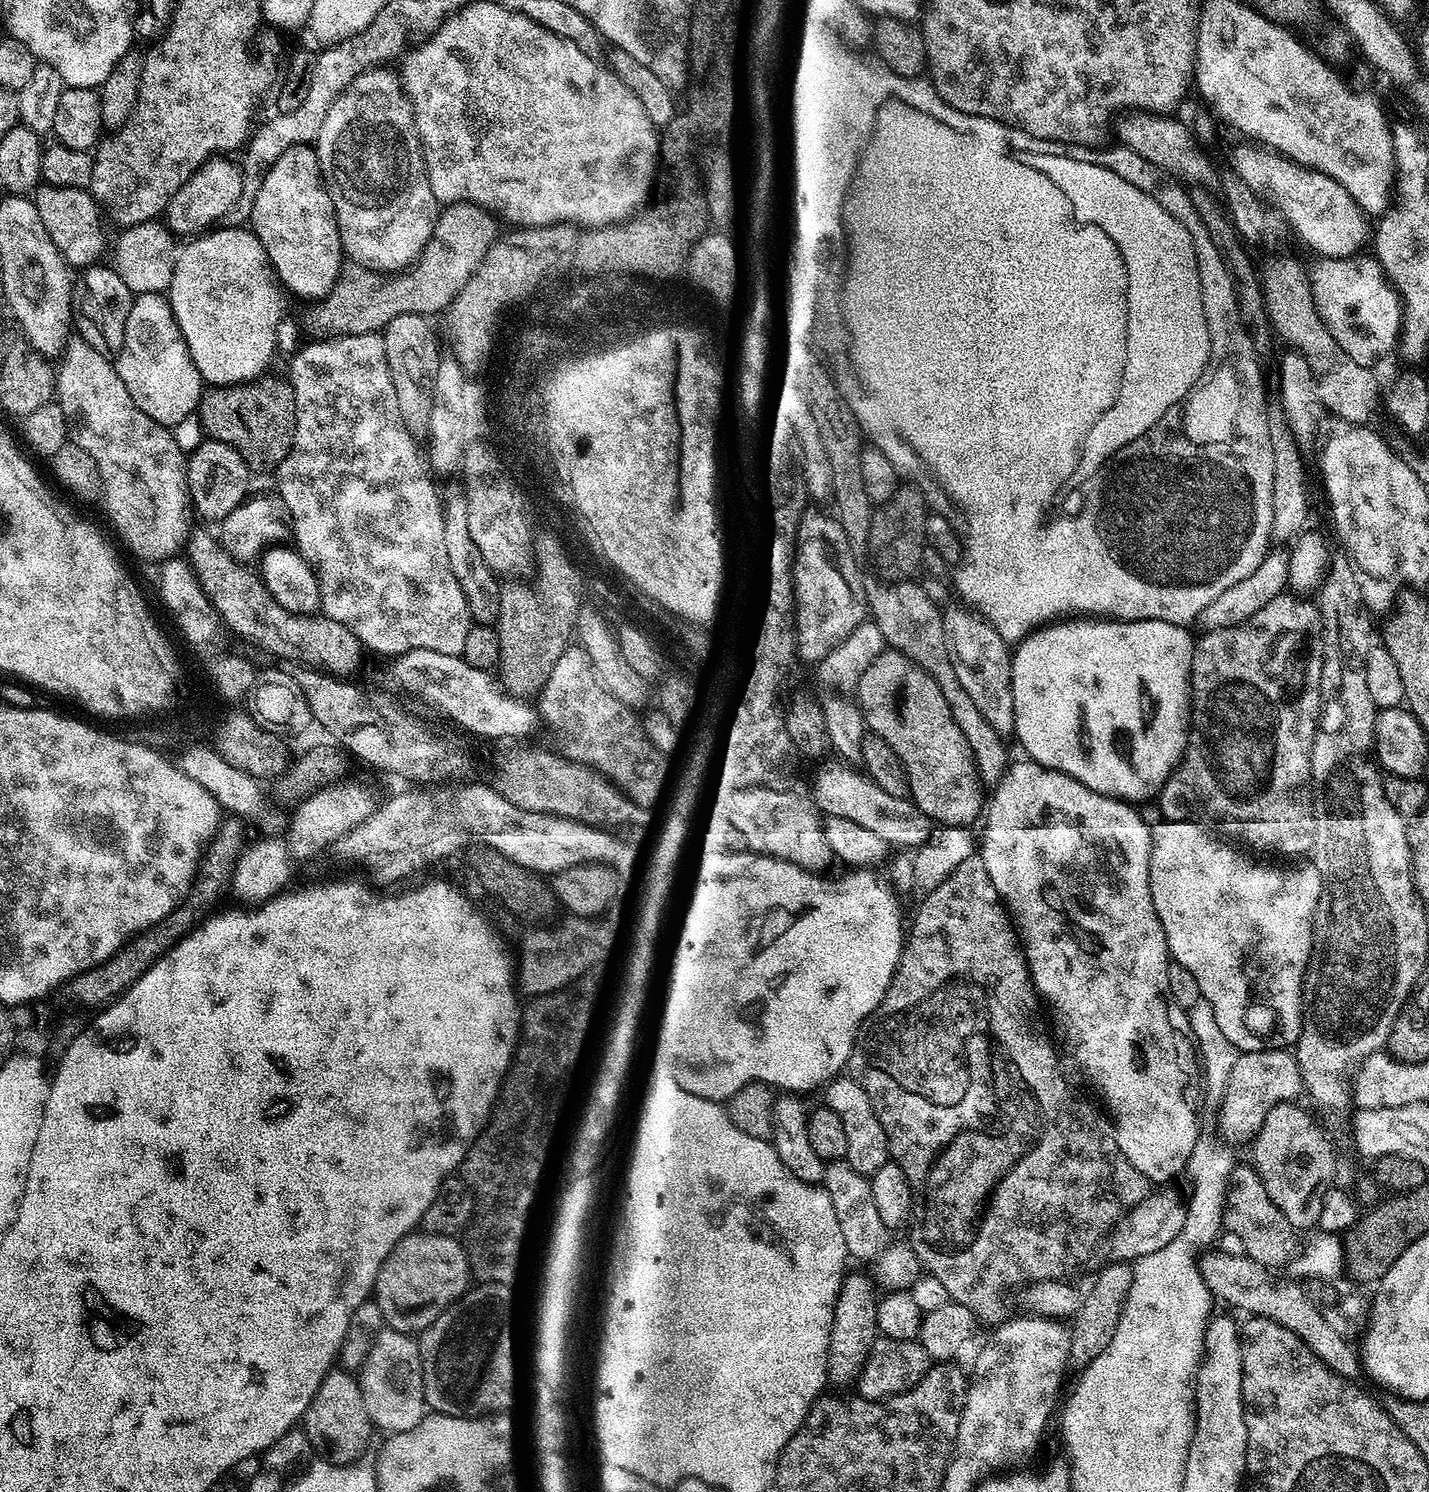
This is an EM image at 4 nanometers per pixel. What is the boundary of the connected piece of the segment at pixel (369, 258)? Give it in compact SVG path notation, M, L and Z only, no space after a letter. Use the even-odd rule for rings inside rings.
M369 66L343 85L340 93L344 93L331 101L314 133L316 169L320 172L320 182L336 222L343 255L353 265L383 274L405 269L415 259L424 245L424 236L428 236L428 206L434 201L427 183L423 179L416 180L408 148L400 137L399 128L392 121L392 100L401 99L402 81L395 71L391 72L388 68L391 67Z

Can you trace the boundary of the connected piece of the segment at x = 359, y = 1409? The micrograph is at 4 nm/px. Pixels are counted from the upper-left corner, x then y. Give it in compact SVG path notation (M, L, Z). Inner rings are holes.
M342 1370L336 1371L329 1371L318 1386L310 1406L303 1414L302 1431L307 1436L311 1451L317 1452L317 1457L330 1464L354 1464L365 1455L370 1421L364 1409L357 1377L346 1376Z

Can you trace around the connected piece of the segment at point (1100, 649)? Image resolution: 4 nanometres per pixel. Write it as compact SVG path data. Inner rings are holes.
M1068 618L1053 623L1050 627L1051 649L1047 651L1045 666L1044 699L1049 712L1048 727L1052 729L1054 744L1062 750L1062 763L1068 768L1066 775L1078 782L1090 786L1103 796L1113 796L1115 800L1137 802L1148 800L1157 795L1176 771L1184 756L1184 747L1188 744L1188 715L1192 712L1192 655L1196 648L1192 645L1192 636L1187 627L1158 622L1157 620L1117 620L1115 618Z

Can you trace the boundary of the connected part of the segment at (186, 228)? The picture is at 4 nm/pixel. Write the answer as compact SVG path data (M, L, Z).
M231 159L208 160L179 188L174 198L170 198L168 207L164 209L162 216L173 237L192 238L209 231L213 225L220 222L215 222L215 220L222 219L239 202L240 194L244 190L244 180L240 177L239 170L228 160Z

